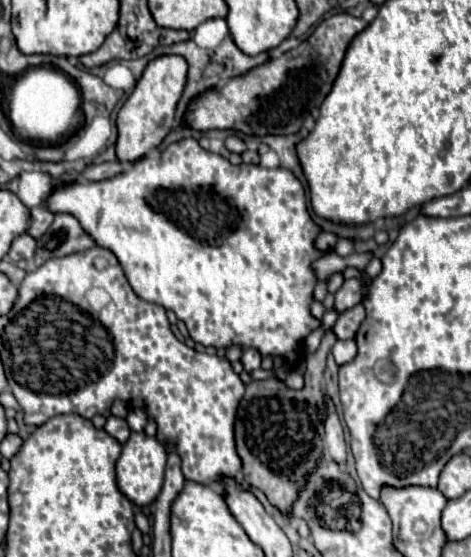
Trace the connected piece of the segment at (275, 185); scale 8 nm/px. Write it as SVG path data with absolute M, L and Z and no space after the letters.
M183 139L179 143L169 145L157 159L143 157L135 165L125 167L125 171L113 179L105 181L79 181L73 185L65 185L47 199L47 207L53 213L71 213L79 219L81 227L95 239L99 247L105 247L113 251L133 287L133 291L149 301L157 303L165 309L175 311L175 315L187 325L189 335L195 343L201 343L205 347L215 347L215 349L229 349L231 345L239 345L243 351L247 349L257 349L263 357L283 357L287 365L295 367L299 359L303 357L303 341L307 335L311 335L315 329L321 327L321 319L311 315L311 303L313 303L313 289L317 285L317 277L313 271L313 261L323 257L325 253L315 247L315 241L321 233L321 227L311 219L307 211L307 197L301 181L295 177L291 169L277 167L277 169L265 169L261 165L231 165L225 157L209 153L199 147L195 139Z

